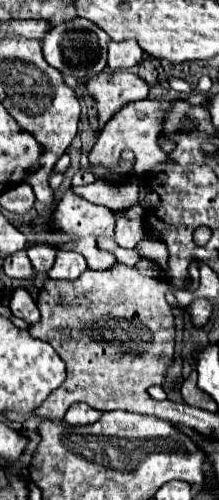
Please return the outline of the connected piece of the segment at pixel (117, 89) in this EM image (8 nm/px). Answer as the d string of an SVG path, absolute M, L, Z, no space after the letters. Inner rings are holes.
M103 71L95 77L89 77L85 89L95 97L99 113L99 131L103 129L103 123L109 121L113 113L125 103L147 99L149 95L149 85L133 71Z

